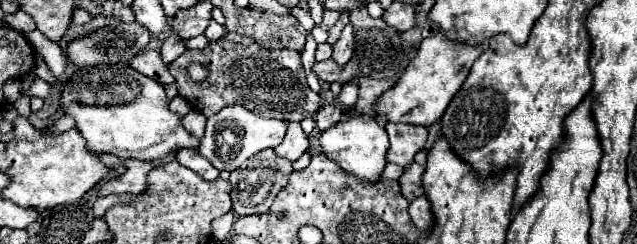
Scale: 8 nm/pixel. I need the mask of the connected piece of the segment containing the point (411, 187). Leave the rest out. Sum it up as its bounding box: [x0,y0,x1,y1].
[398,163,424,201]

